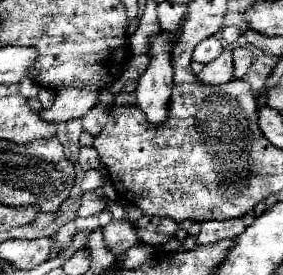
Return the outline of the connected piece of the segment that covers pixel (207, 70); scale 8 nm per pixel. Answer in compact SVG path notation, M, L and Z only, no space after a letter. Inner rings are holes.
M223 50L221 56L209 62L197 76L203 84L225 84L233 80L233 52Z

